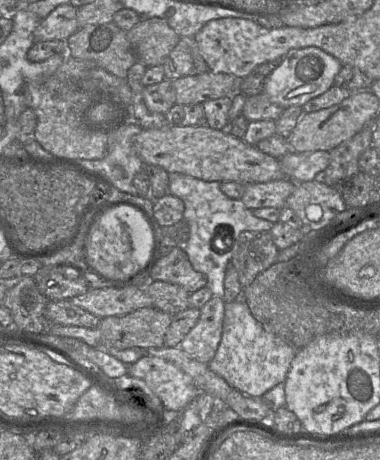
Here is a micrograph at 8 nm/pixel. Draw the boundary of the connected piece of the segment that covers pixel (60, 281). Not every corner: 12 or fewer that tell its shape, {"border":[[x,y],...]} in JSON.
{"border":[[71,265],[42,266],[33,277],[48,301],[89,290]]}

